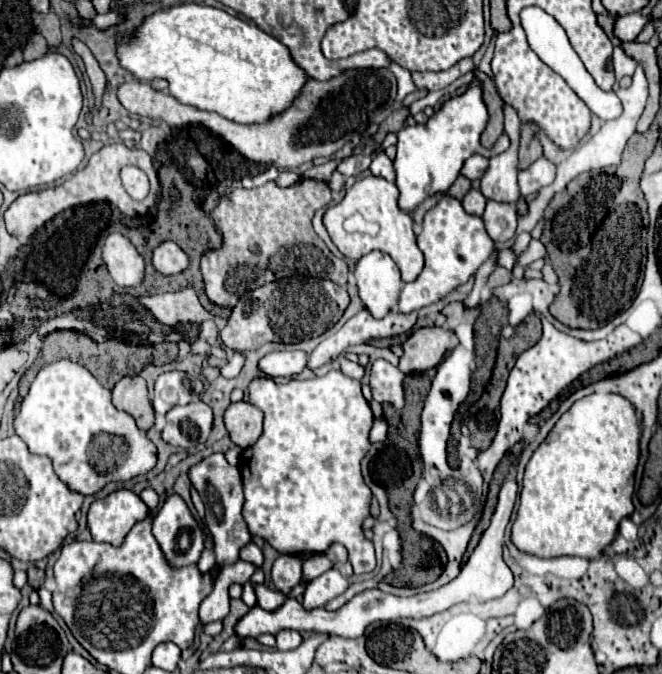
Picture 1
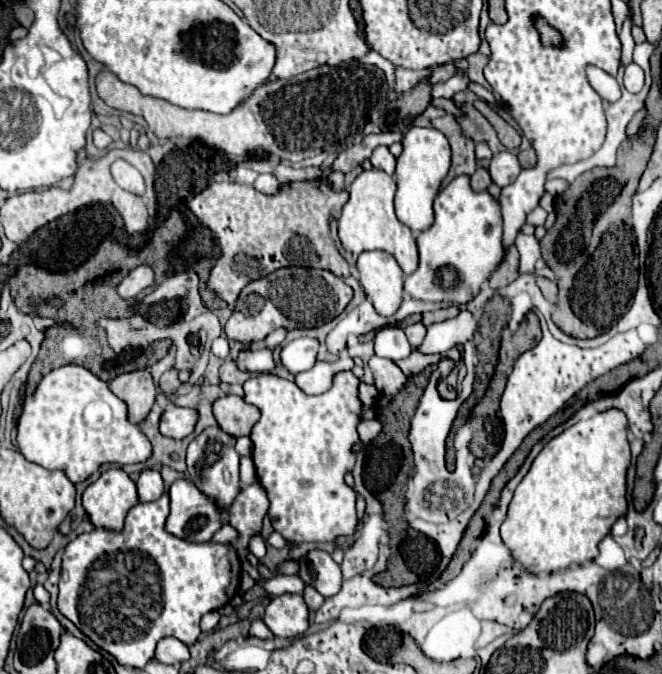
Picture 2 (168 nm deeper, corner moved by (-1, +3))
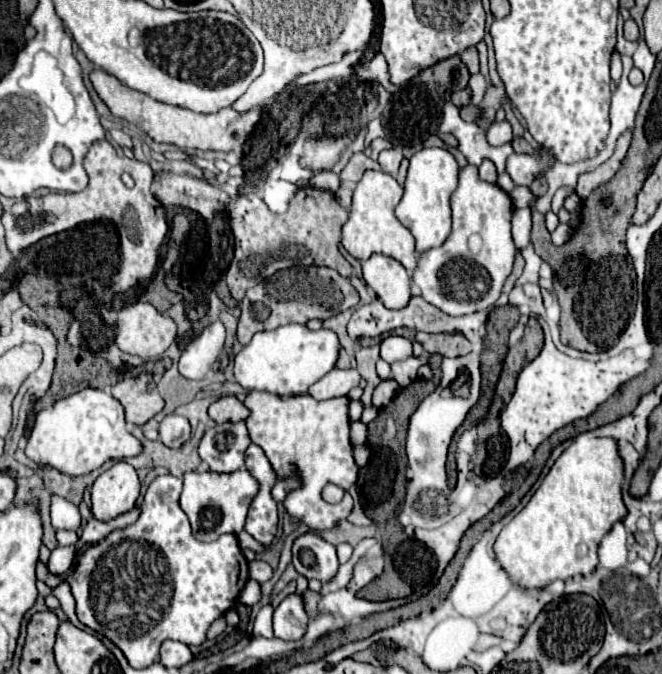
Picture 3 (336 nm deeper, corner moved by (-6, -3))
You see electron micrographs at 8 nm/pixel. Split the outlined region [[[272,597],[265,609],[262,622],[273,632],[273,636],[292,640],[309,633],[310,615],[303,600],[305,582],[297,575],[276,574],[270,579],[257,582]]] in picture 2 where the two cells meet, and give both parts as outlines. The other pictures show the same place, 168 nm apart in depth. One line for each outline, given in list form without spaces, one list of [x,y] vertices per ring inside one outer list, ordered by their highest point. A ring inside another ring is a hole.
[[[276,574],[270,579],[261,579],[257,582],[266,591],[266,595],[274,597],[282,593],[304,593],[305,582],[297,575]]]
[[[282,593],[272,597],[265,609],[262,622],[273,632],[273,636],[292,640],[309,633],[309,611],[302,594]]]

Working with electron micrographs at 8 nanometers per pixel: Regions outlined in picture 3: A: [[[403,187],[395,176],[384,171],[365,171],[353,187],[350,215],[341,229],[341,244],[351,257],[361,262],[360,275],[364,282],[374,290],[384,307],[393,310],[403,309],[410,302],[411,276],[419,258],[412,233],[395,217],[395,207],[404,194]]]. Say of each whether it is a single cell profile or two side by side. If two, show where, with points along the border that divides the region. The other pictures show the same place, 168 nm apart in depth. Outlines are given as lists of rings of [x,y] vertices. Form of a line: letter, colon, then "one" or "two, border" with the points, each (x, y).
A: two, border (360, 261), (366, 259), (371, 254), (385, 254), (392, 256), (411, 275)

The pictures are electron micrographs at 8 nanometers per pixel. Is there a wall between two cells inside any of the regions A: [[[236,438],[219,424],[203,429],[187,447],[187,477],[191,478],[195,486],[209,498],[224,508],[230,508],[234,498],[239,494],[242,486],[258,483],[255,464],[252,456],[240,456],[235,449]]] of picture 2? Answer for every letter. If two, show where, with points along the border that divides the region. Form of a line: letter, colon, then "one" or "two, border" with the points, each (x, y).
A: two, border (240, 456), (239, 484), (241, 486)

